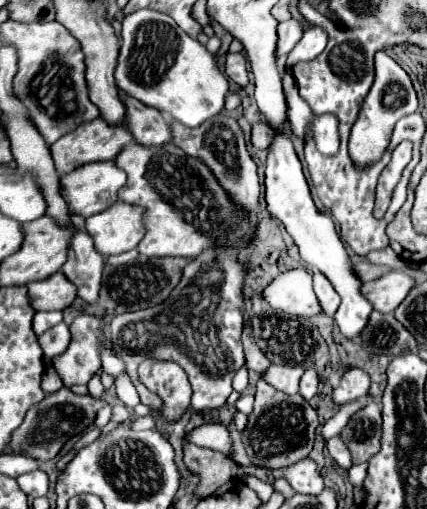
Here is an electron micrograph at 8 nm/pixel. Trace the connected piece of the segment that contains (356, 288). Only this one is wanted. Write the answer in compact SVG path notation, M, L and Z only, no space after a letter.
M276 133L272 147L268 151L268 159L266 159L266 203L268 203L268 211L272 213L272 217L280 219L284 223L286 231L290 233L290 237L294 239L296 247L300 249L302 261L308 267L322 271L328 277L328 281L334 285L336 293L340 295L342 303L336 311L336 323L338 323L340 331L348 339L358 337L360 331L364 329L364 325L368 323L372 305L360 293L362 281L356 275L352 261L344 249L344 243L336 233L336 225L334 225L332 217L318 211L318 207L314 205L308 183L302 173L302 165L292 147L292 141L288 137L284 137L282 133Z

